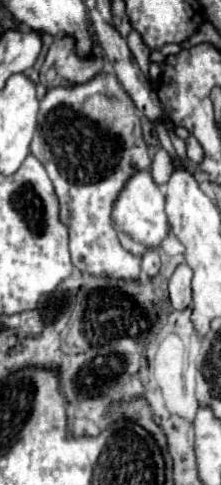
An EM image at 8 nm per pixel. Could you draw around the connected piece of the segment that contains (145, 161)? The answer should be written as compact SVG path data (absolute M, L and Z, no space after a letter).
M99 74L91 82L83 86L75 86L71 90L67 88L53 88L47 90L47 94L41 100L39 116L37 116L37 132L31 142L31 154L41 160L45 166L59 204L61 204L61 222L69 226L69 250L71 250L71 262L93 276L107 274L113 278L123 280L135 280L141 274L141 258L127 252L119 236L111 224L111 206L127 182L127 178L139 170L149 168L151 158L147 152L147 144L141 134L141 120L135 114L135 104L127 96L127 92L121 88L115 74Z

